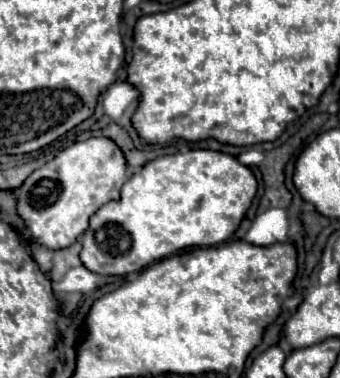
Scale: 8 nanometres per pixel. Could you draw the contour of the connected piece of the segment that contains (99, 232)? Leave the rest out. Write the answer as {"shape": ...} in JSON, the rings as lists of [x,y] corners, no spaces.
{"shape":[[[191,149],[188,152],[178,152],[178,154],[170,154],[170,156],[160,156],[152,162],[148,162],[143,166],[142,170],[133,173],[133,175],[126,180],[126,184],[122,186],[120,190],[120,198],[114,200],[114,202],[108,202],[104,204],[92,218],[90,218],[90,224],[82,236],[82,250],[80,250],[80,260],[84,264],[84,268],[88,268],[90,272],[96,272],[96,274],[102,274],[102,276],[124,276],[124,274],[130,274],[130,272],[138,272],[146,266],[150,266],[152,262],[158,262],[162,258],[168,258],[184,248],[192,248],[192,246],[216,246],[216,244],[222,244],[226,242],[238,228],[238,224],[242,222],[246,210],[250,208],[252,204],[252,198],[256,194],[256,178],[252,174],[252,170],[249,167],[242,165],[238,162],[236,157],[225,154],[218,151],[206,150],[206,149]]]}

